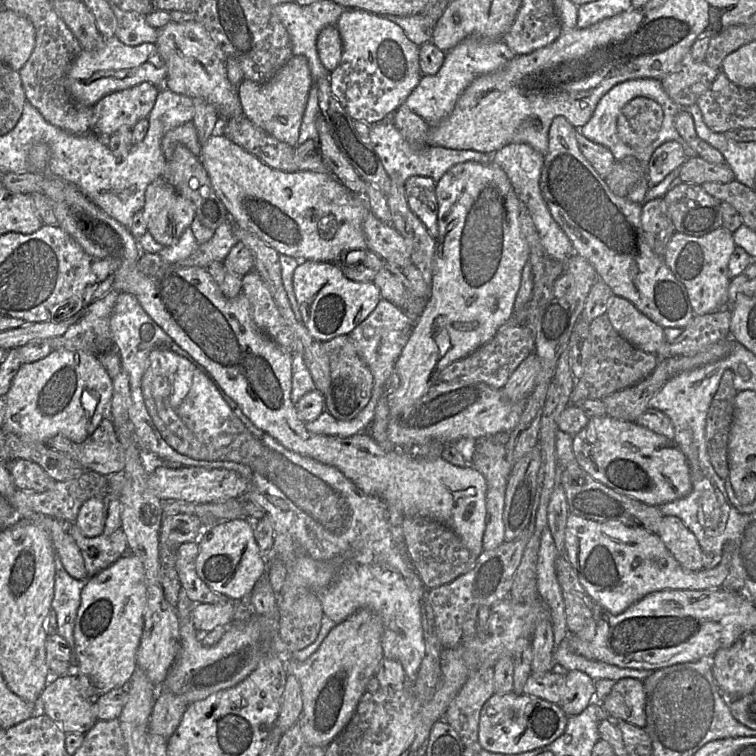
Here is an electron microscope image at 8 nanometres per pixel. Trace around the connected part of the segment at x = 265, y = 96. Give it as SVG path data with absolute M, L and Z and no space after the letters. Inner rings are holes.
M292 55L269 81L256 83L242 79L237 88L244 116L277 140L297 147L311 87L312 75L307 58Z

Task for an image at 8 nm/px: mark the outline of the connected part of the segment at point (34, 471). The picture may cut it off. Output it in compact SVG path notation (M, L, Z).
M20 459L6 463L14 485L20 491L43 492L54 482L36 463Z

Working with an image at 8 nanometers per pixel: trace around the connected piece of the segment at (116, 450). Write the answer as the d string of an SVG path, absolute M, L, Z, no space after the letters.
M109 417L103 419L94 432L81 443L56 435L45 444L50 449L77 460L87 471L110 476L123 472L125 468L125 455Z

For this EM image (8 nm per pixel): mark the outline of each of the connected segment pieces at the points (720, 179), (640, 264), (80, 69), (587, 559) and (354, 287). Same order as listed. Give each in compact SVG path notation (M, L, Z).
M689 157L680 167L681 182L702 185L705 182L728 183L735 179L726 163L714 164L700 157Z
M556 116L555 118L553 118L548 130L548 151L544 156L544 163L541 170L539 186L552 217L559 224L559 226L562 228L562 230L565 232L565 234L571 241L574 253L577 253L578 255L584 257L593 265L598 277L602 279L603 282L611 288L615 296L620 296L629 300L648 318L650 318L653 322L655 322L663 328L685 328L695 316L693 313L692 306L690 304L687 291L684 285L672 273L672 271L664 261L664 258L656 254L648 244L644 232L642 230L640 220L642 205L639 203L634 203L628 200L627 198L617 196L610 190L604 178L596 172L593 166L589 163L589 161L584 157L584 155L580 151L576 139L576 132L577 129L573 127L571 123L563 116Z
M115 36L103 40L101 47L95 50L82 50L70 65L65 77L65 86L70 97L83 106L93 106L102 97L112 92L124 90L137 84L148 82L157 88L165 87L166 65L154 44L144 43L138 46L126 46Z
M573 513L567 518L565 547L582 586L604 610L615 615L649 593L721 588L731 575L730 544L724 545L717 566L689 571L681 566L657 534L624 524L588 520Z
M302 260L293 273L293 290L301 321L311 337L326 342L349 334L365 320L382 298L374 282L360 282L347 278L334 263Z

